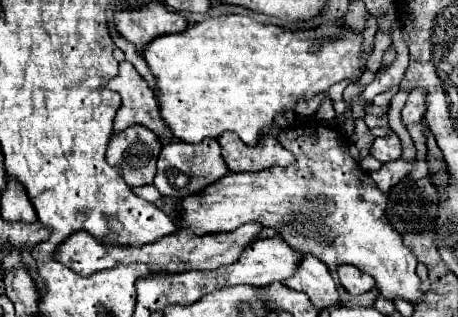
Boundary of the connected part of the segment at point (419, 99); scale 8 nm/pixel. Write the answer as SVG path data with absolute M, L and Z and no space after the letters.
M412 90L408 94L408 100L406 100L404 108L402 108L402 122L404 122L404 126L418 124L424 118L424 112L426 112L424 92L422 90Z

